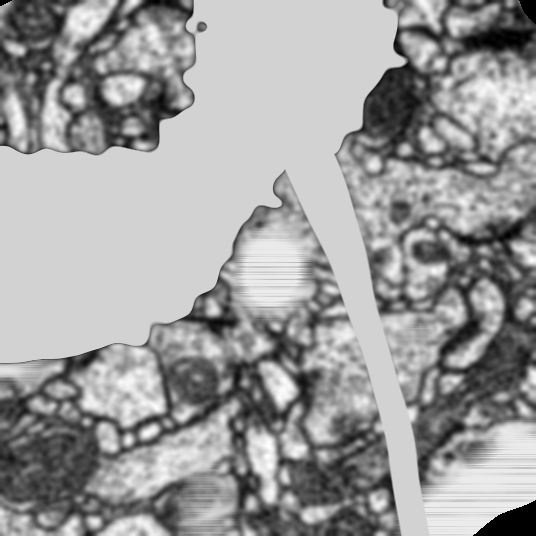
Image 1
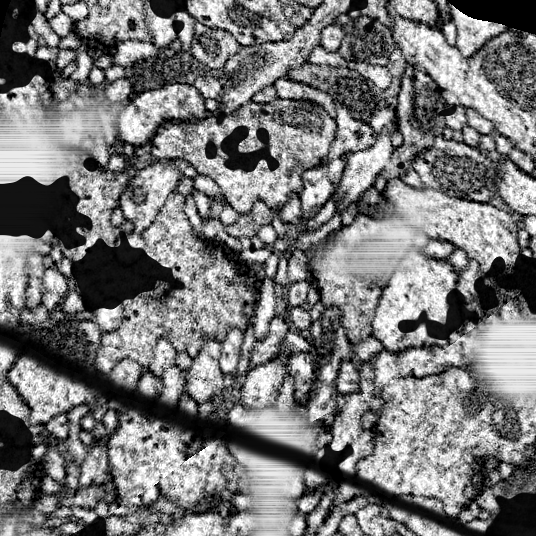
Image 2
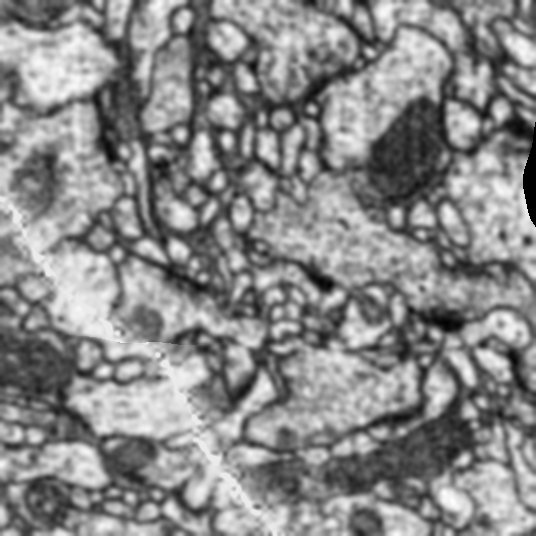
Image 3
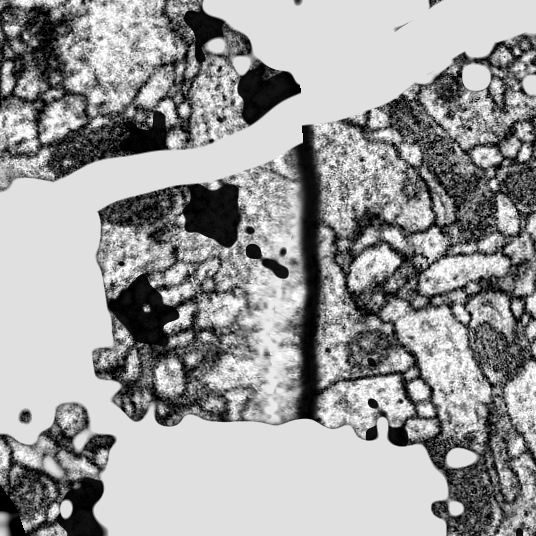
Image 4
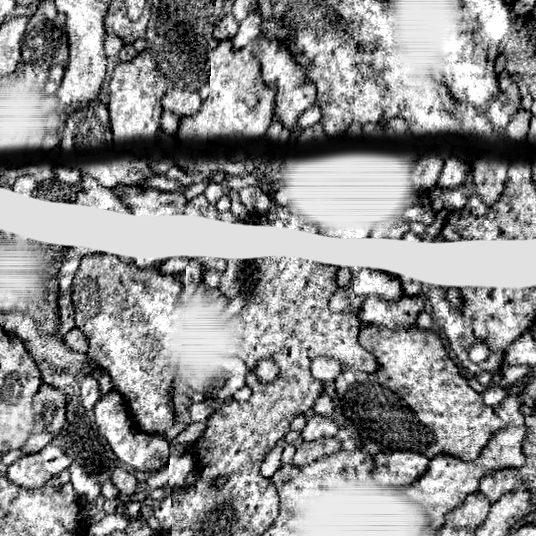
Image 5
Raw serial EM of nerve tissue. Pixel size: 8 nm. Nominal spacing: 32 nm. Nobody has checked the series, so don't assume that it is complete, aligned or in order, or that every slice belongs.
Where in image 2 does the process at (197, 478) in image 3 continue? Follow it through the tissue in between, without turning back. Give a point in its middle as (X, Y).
(361, 168)

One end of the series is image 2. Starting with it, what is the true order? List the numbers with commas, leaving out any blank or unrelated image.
2, 5, 1, 4, 3

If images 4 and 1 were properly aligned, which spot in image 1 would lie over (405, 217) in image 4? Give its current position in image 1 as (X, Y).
(319, 417)

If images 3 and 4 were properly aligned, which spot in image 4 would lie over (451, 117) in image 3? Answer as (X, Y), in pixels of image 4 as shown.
(57, 132)

